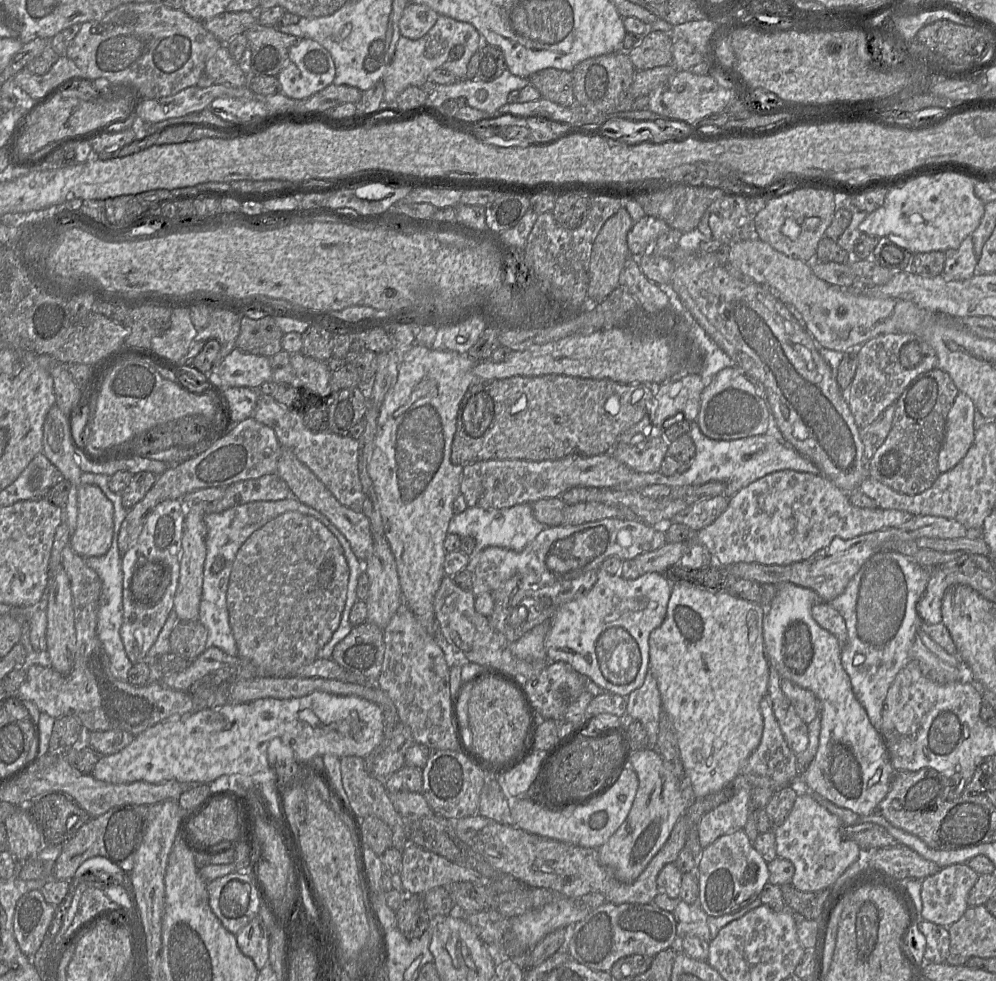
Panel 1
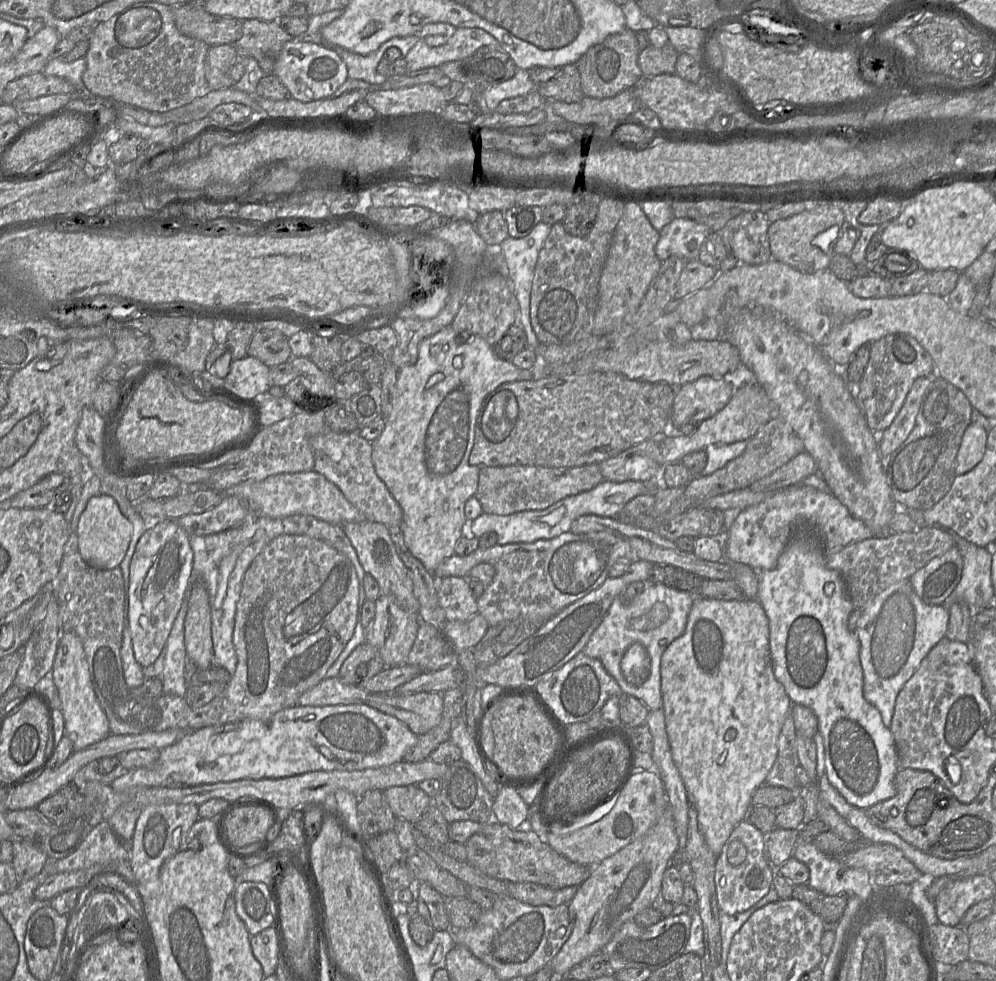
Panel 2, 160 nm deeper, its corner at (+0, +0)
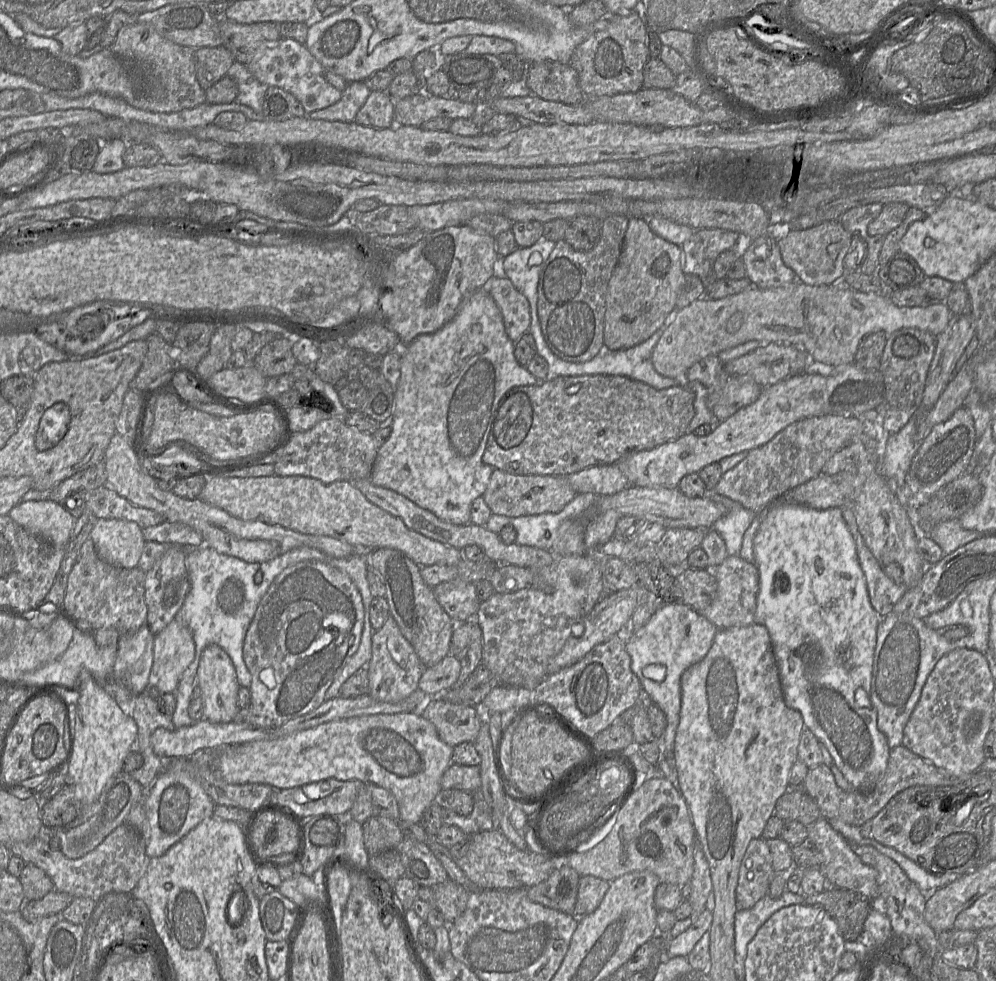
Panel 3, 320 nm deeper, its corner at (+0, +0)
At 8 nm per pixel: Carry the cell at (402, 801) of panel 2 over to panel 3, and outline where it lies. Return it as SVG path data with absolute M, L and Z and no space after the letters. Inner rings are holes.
M365 783L358 792L353 806L348 812L353 820L363 824L367 819L375 816L399 820L398 803L391 792L373 783Z

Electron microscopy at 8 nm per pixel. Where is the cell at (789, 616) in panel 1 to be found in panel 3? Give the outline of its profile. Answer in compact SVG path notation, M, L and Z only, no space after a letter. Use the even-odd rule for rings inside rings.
M783 501L772 504L757 515L761 518L761 524L754 538L755 564L759 573L755 623L763 625L769 632L785 703L802 715L805 727L825 744L835 765L853 788L861 792L869 791L884 776L891 748L886 737L878 728L876 709L871 702L871 679L877 643L877 628L882 616L871 605L866 579L857 557L854 537L840 507L821 510Z

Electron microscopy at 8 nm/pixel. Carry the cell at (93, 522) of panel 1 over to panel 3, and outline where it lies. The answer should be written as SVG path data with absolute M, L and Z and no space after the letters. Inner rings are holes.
M96 519L89 538L97 554L115 567L138 566L146 543L142 528L135 522L121 519Z

